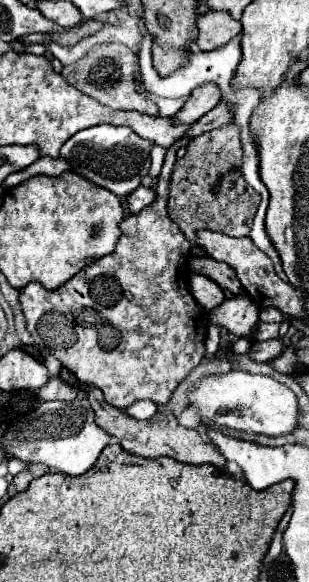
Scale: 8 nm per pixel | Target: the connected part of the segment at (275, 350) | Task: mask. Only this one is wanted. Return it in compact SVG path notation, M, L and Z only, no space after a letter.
M270 339L270 341L260 341L260 343L256 341L256 343L252 343L250 355L256 361L266 361L268 363L268 361L280 357L284 351L286 351L286 347L284 347L284 343L280 339Z

